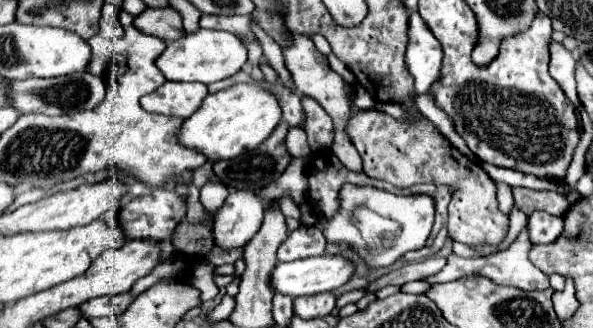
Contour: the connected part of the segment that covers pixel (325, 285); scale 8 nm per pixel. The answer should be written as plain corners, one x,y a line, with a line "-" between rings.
312,256
278,264
272,272
272,288
292,298
330,292
344,286
354,270
356,266
342,256

